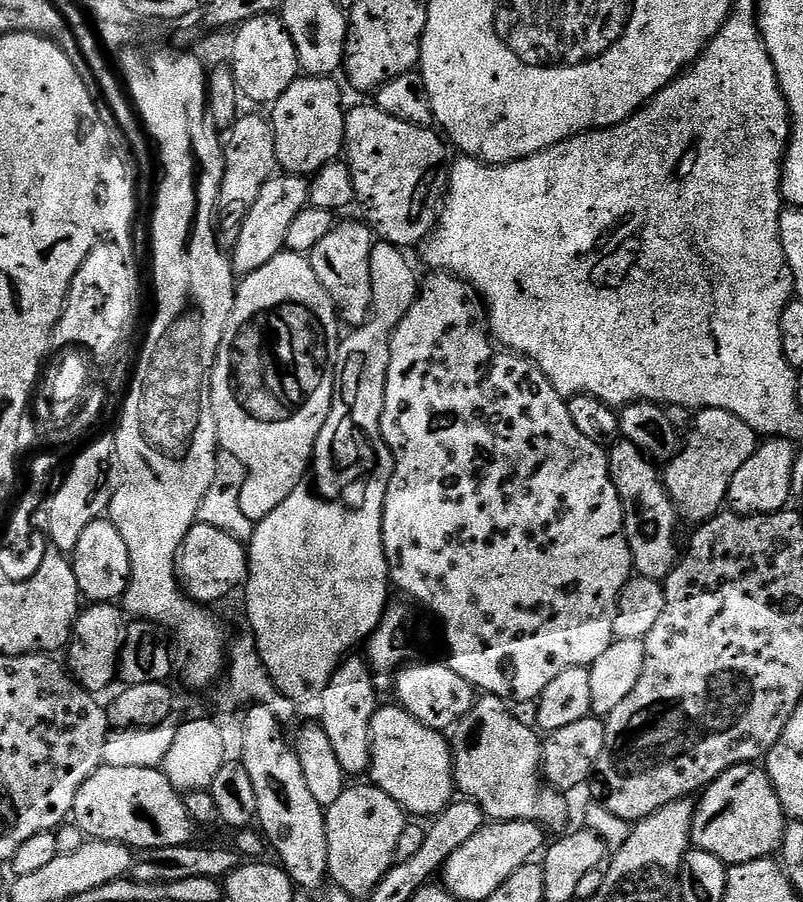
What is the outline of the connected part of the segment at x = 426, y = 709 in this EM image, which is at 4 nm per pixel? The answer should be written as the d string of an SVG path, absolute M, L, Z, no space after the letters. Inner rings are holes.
M416 662L399 669L394 677L394 688L396 684L399 707L410 713L418 722L433 728L435 732L447 733L455 729L460 720L466 718L466 714L470 714L478 699L478 692L447 662L432 663Z

